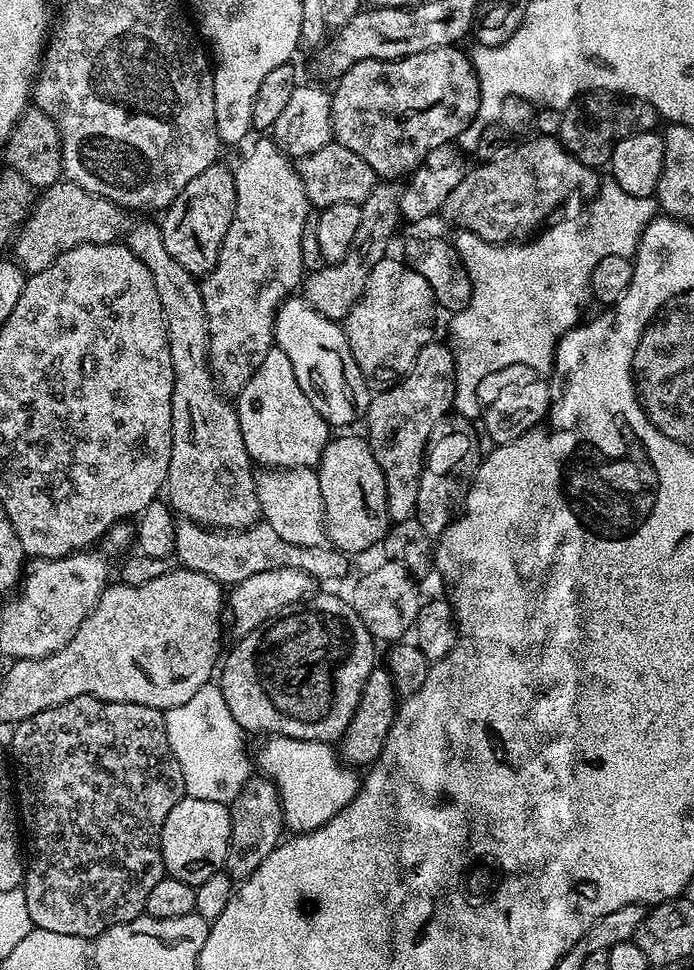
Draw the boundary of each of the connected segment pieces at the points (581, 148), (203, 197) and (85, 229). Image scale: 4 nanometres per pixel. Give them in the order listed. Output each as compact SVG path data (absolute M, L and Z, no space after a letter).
M586 92L563 109L563 114L560 143L569 154L578 158L578 162L597 170L611 161L614 146L618 146L622 138L657 131L656 123L662 120L650 102L637 96L626 96L623 92Z
M217 162L198 178L190 178L180 193L172 199L171 204L163 209L164 220L159 221L162 242L166 242L166 250L190 274L203 278L214 270L218 262L218 254L222 250L222 242L226 238L226 230L230 230L230 222L236 209L236 173L223 162Z
M61 178L39 193L32 212L16 233L14 259L25 273L46 270L54 258L74 250L79 244L115 244L130 227L129 209L98 194L86 191L73 180Z

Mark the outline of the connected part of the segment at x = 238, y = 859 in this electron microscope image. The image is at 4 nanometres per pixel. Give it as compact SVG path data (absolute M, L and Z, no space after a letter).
M256 774L245 782L238 798L230 805L232 813L232 829L230 830L230 846L224 859L223 871L228 873L233 881L243 882L270 858L286 832L284 811L278 790L272 781L263 775Z

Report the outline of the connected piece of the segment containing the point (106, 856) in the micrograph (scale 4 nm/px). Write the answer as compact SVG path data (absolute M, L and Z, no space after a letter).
M79 696L68 702L62 702L53 708L42 710L42 714L34 714L34 718L26 718L15 725L12 732L12 756L20 767L20 777L15 777L14 788L18 793L18 816L26 833L27 857L23 890L26 894L26 910L30 910L33 928L50 930L54 934L70 934L95 938L109 928L130 922L134 918L145 915L146 898L150 898L150 890L158 886L160 879L166 875L164 859L160 853L162 826L166 822L166 814L186 794L185 780L182 778L182 766L178 766L178 758L170 750L170 742L166 738L164 712L159 708L127 704L126 702L110 702L99 700L93 696Z

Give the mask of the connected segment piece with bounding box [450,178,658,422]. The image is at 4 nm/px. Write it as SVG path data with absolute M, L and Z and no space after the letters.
M611 178L601 179L595 196L585 204L588 205L581 212L558 221L553 228L545 227L539 234L523 242L491 244L473 232L453 231L456 233L450 236L450 243L462 258L472 283L470 306L451 317L450 347L456 367L456 389L452 403L455 415L473 422L481 419L484 407L478 398L478 382L482 382L486 374L494 374L494 370L521 364L547 377L554 368L558 342L581 323L583 316L580 315L592 300L594 266L598 266L602 258L611 256L635 257L636 247L640 245L646 226L658 215L658 205L653 197L638 198L634 194L626 194L626 190L622 190L622 186Z

